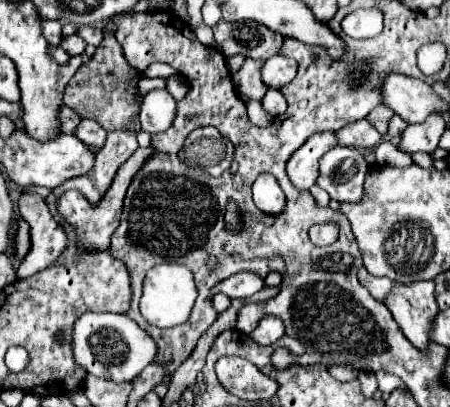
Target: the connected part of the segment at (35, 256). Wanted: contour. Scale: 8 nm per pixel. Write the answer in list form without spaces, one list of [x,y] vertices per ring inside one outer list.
[[[24,193],[18,201],[18,209],[22,219],[30,225],[30,251],[16,271],[18,279],[26,279],[54,265],[54,261],[66,249],[68,238],[63,228],[52,221],[42,197]]]

